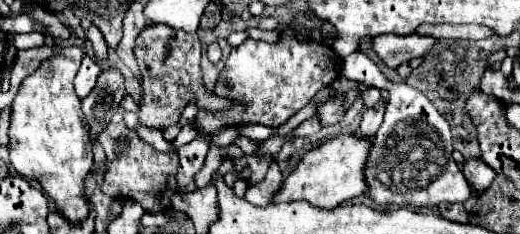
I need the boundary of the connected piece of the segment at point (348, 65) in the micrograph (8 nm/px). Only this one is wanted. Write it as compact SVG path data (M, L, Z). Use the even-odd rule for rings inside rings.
M355 51L353 55L347 55L343 59L341 75L351 81L363 82L379 89L389 91L389 107L385 111L385 119L375 135L373 151L367 159L365 177L369 183L369 197L377 205L439 205L443 201L449 203L465 203L473 195L473 187L467 183L465 175L459 171L455 159L453 159L453 143L451 143L451 129L445 117L433 107L433 103L415 87L407 83L391 83L385 79L385 75L377 69L377 65L361 51Z

